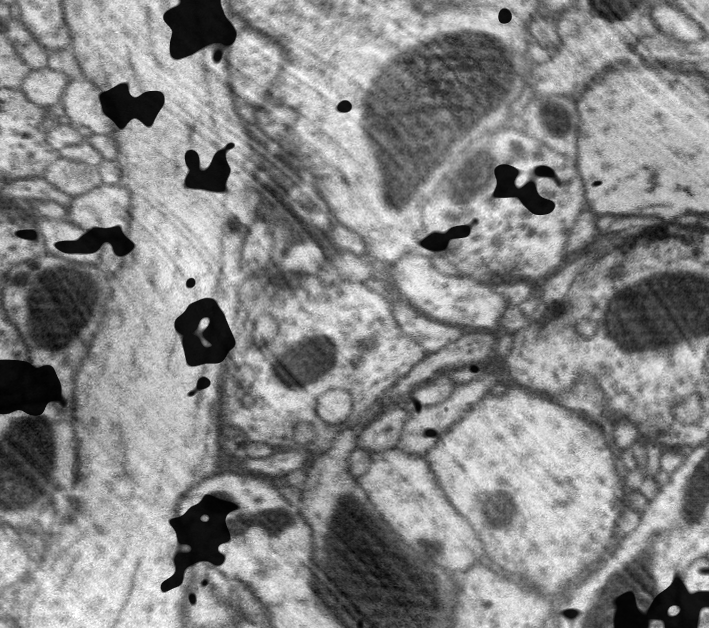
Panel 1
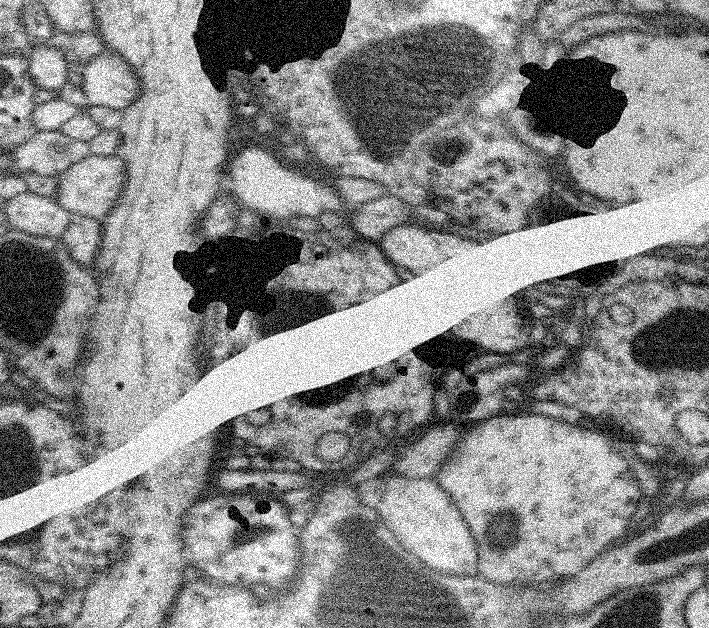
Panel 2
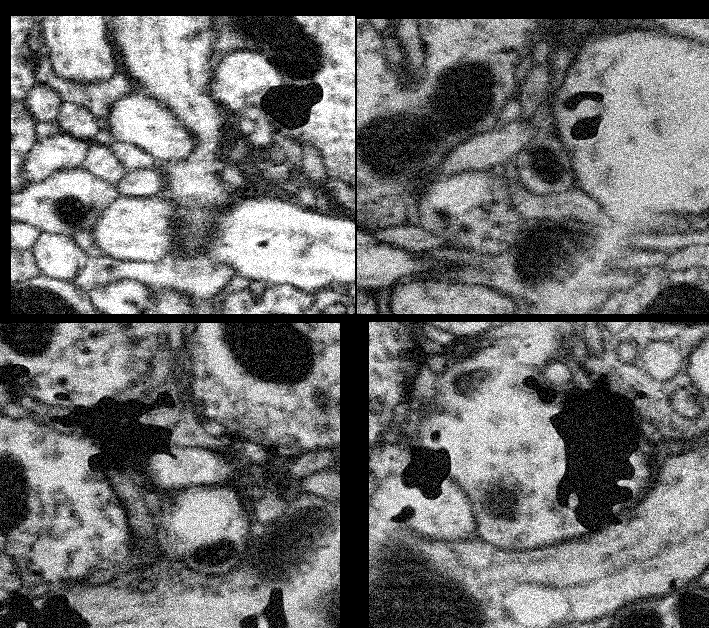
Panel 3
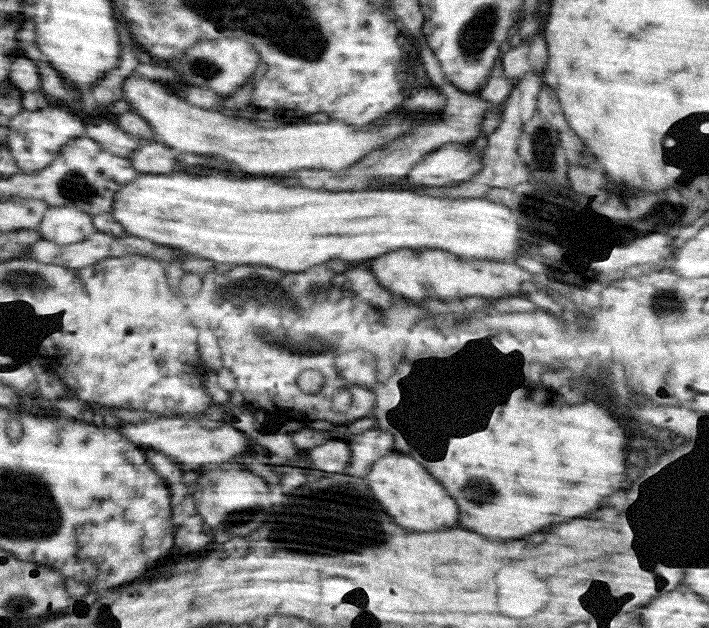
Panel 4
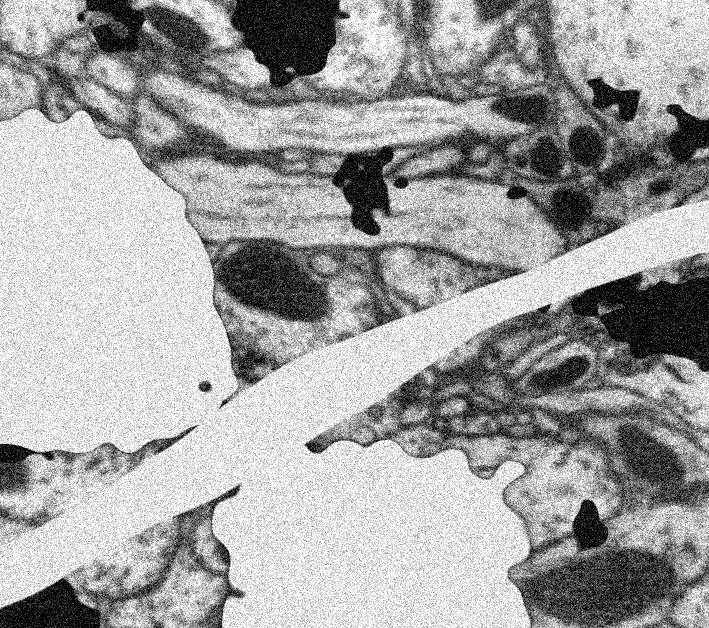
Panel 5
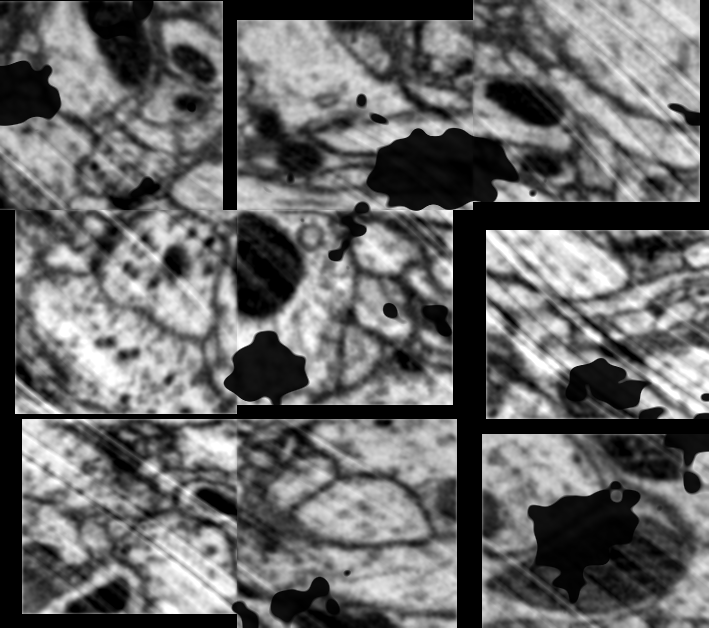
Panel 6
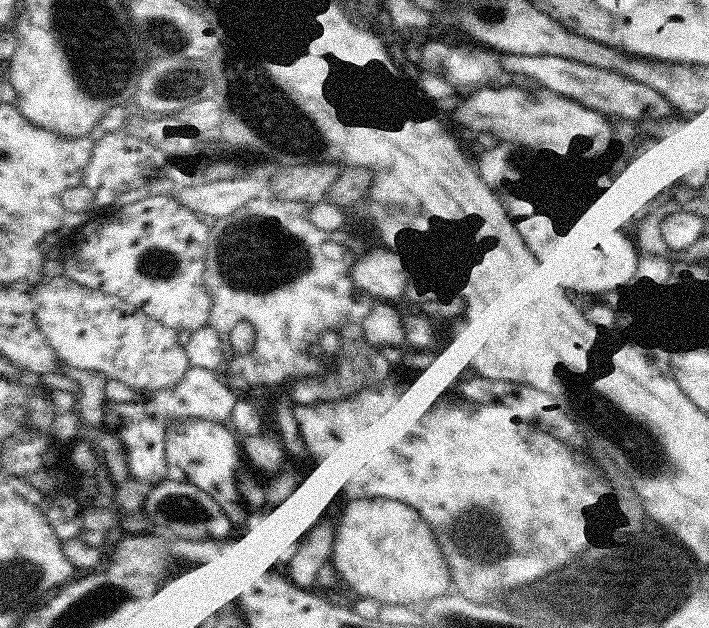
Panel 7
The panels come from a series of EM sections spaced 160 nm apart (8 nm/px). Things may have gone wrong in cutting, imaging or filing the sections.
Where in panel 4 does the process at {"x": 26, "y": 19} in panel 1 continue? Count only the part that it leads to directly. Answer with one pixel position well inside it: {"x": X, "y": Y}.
{"x": 75, "y": 24}

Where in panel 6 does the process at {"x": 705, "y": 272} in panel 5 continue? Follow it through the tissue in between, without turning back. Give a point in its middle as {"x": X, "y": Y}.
{"x": 676, "y": 314}

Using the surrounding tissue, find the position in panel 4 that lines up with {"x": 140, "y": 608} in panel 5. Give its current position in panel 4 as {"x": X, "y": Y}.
{"x": 143, "y": 580}

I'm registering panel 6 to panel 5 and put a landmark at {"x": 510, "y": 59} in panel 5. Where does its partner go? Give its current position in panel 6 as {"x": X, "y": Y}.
{"x": 499, "y": 47}

